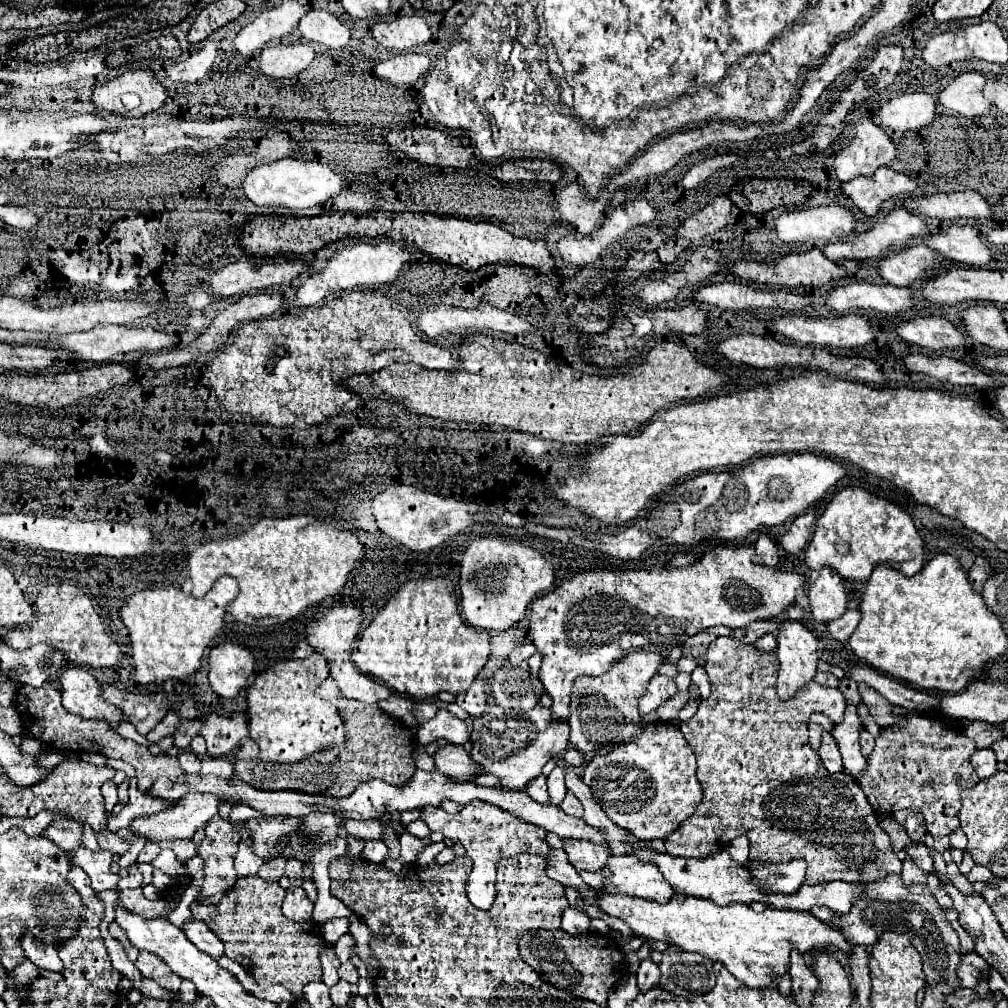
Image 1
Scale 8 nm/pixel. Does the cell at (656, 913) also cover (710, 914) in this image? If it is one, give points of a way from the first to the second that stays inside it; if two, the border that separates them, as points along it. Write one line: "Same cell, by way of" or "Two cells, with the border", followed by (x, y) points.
Same cell, by way of (683, 911)

